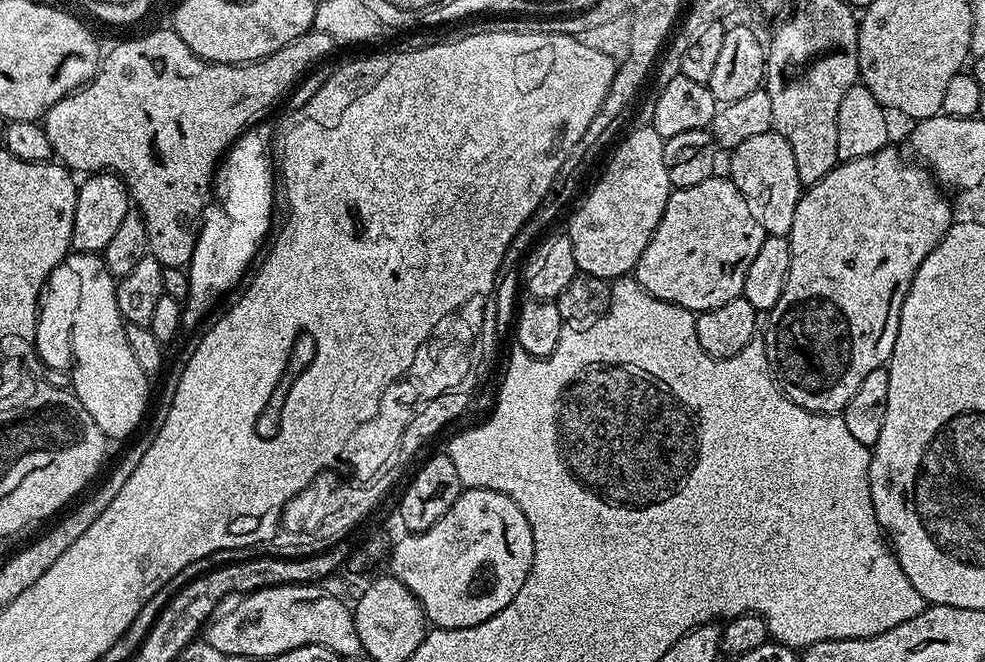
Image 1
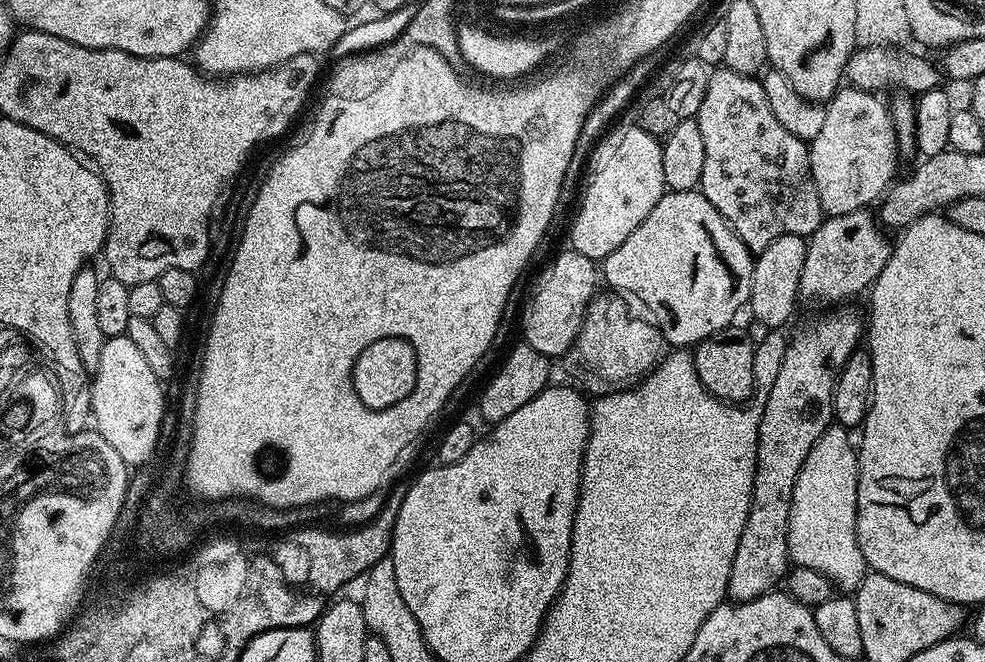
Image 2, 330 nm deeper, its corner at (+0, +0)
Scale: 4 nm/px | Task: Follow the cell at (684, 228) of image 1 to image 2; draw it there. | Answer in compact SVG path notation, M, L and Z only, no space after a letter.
M665 191L663 198L646 214L642 226L602 262L602 280L620 294L629 292L648 307L647 315L659 328L663 339L672 346L695 346L715 332L721 332L747 305L750 298L754 253L738 238L736 231L710 206L703 192Z

